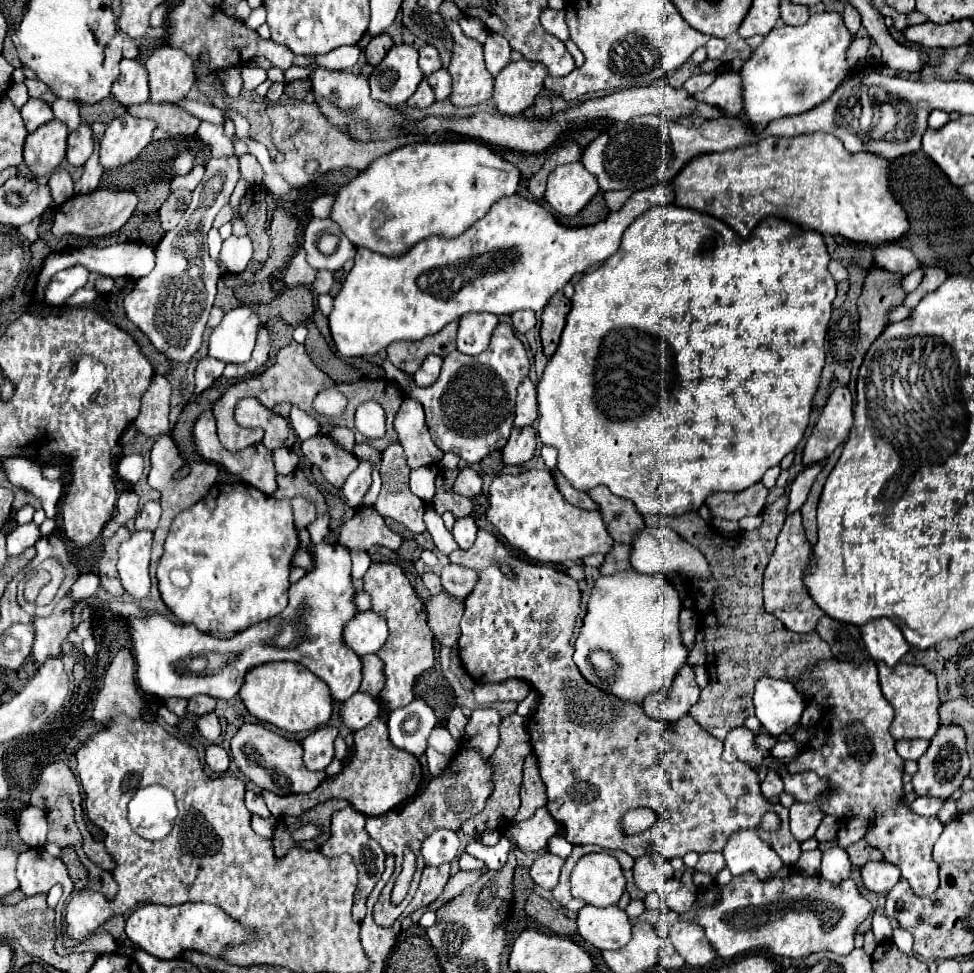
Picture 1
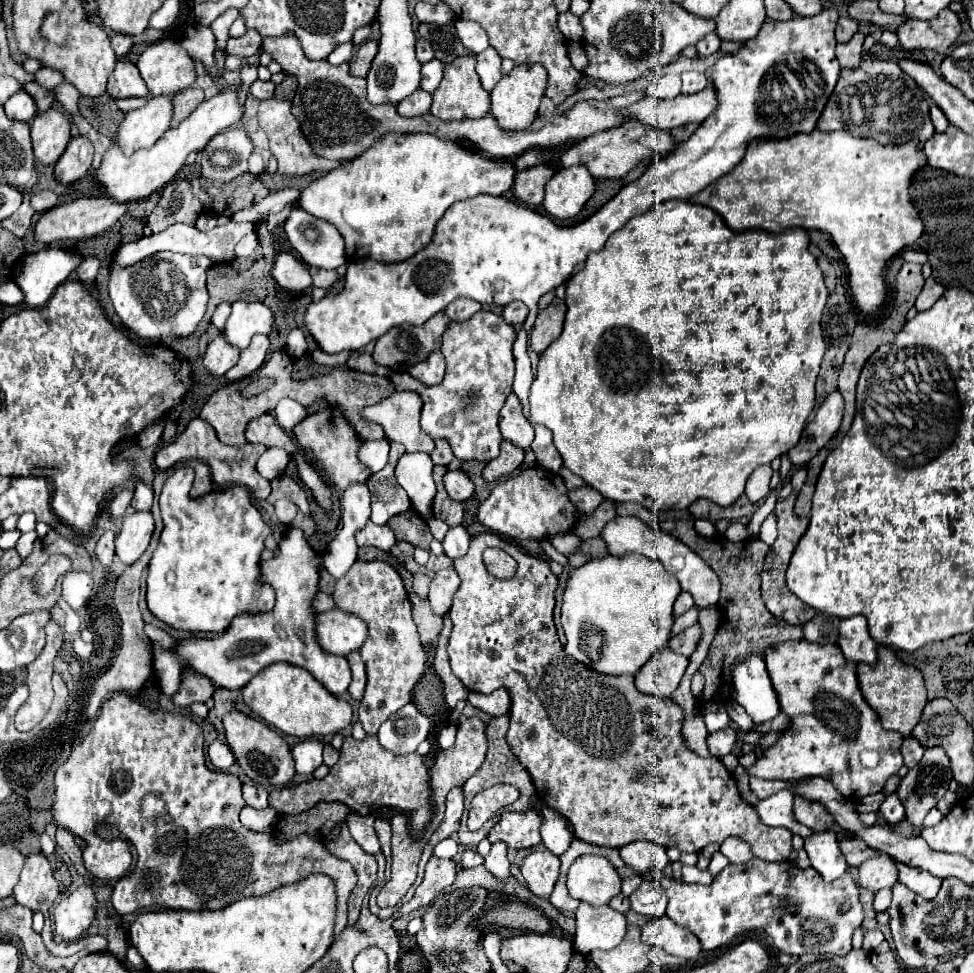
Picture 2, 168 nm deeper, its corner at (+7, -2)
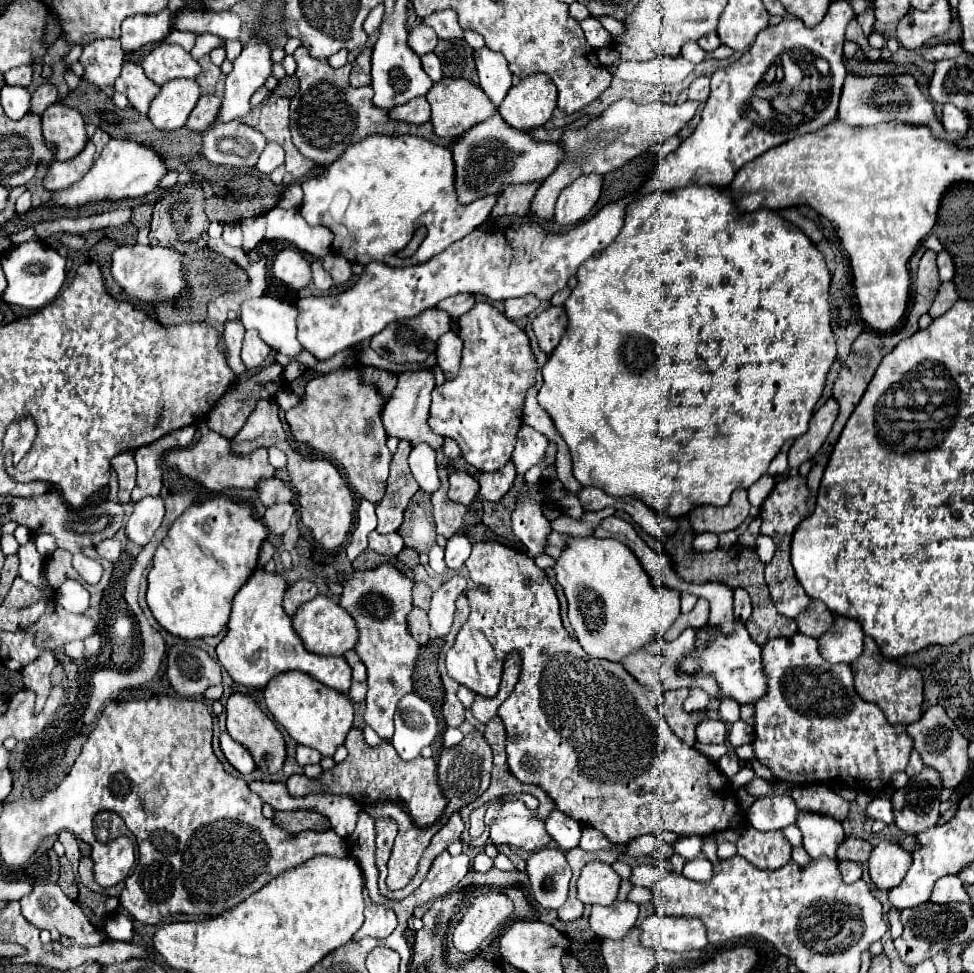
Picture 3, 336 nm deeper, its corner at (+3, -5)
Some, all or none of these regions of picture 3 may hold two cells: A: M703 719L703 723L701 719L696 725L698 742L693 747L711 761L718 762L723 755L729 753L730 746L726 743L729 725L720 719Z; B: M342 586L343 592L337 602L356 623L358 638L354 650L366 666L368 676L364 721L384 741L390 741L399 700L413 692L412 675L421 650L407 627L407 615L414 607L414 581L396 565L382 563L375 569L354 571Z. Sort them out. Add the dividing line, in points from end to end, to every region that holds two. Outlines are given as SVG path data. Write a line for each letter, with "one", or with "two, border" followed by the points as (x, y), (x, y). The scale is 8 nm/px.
A: two, border (698, 742), (712, 742), (725, 742)
B: one

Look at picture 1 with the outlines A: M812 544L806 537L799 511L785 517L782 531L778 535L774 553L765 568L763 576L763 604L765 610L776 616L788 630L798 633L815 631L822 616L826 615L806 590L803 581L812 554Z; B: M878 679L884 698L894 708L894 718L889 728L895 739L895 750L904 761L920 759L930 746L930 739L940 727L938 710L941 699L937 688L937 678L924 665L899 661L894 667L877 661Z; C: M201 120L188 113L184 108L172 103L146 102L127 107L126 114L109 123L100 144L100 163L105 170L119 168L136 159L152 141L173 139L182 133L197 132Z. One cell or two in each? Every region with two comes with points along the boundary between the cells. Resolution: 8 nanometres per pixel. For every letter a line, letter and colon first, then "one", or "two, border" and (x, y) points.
A: one
B: two, border (895, 741), (903, 738), (922, 738), (929, 741)
C: two, border (127, 110), (137, 117), (148, 117), (156, 122), (156, 128), (152, 134), (153, 140)

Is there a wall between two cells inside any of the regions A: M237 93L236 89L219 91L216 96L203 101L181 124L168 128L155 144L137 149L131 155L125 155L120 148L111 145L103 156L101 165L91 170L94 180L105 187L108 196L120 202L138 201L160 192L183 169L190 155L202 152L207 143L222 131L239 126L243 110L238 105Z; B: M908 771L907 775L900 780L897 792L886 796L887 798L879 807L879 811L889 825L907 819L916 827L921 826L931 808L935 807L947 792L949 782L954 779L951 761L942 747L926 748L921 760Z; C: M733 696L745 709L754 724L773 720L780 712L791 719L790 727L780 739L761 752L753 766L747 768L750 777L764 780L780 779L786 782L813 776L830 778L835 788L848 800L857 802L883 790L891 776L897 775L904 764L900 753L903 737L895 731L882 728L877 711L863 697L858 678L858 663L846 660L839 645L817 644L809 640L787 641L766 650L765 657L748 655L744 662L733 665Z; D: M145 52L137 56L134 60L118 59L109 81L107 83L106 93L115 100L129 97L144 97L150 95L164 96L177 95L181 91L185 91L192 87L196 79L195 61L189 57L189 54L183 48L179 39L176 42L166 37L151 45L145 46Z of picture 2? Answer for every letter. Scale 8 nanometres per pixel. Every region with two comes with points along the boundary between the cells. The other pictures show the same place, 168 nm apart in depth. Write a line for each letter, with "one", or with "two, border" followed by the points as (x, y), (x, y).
A: one
B: two, border (896, 792), (896, 795), (903, 804), (906, 818)
C: two, border (764, 657), (766, 672), (770, 677), (781, 711)
D: two, border (134, 60), (140, 77), (149, 94)

